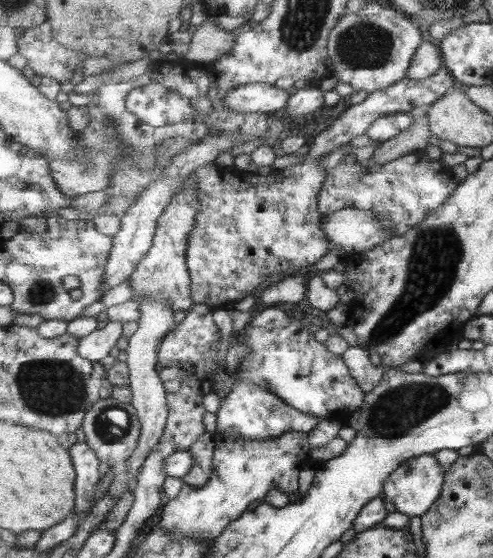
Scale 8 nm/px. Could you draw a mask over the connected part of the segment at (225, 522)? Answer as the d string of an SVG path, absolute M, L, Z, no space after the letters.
M289 432L272 440L250 440L220 433L214 444L216 452L210 483L206 487L184 484L180 495L168 500L161 511L162 526L174 537L217 539L256 502L266 498L270 490L278 489L286 494L296 492L300 488L300 472L315 463L309 456L312 452L310 436L305 432Z

